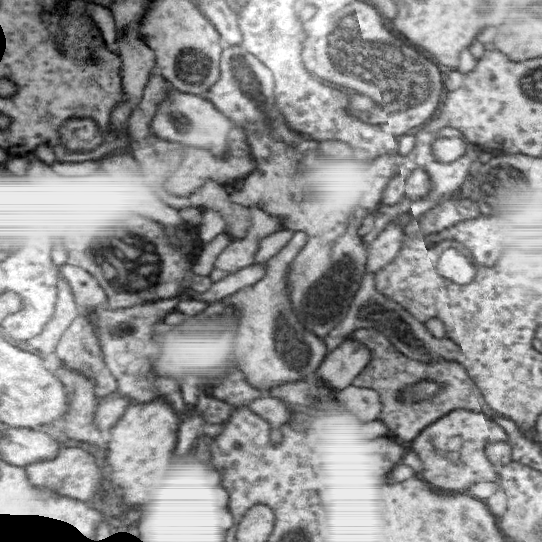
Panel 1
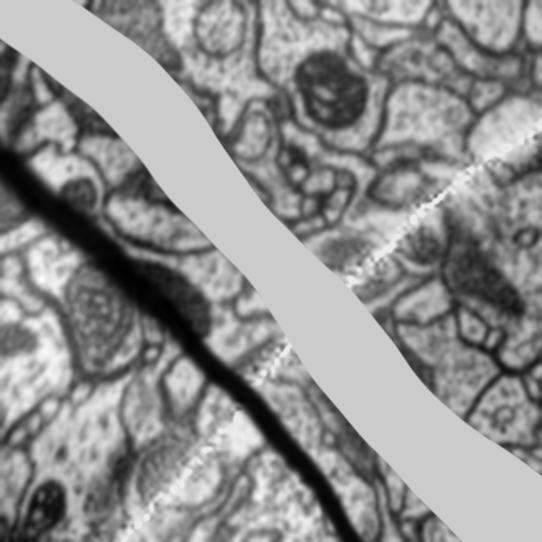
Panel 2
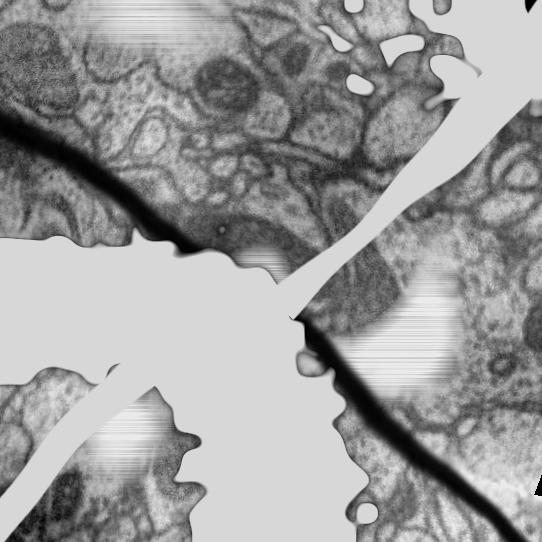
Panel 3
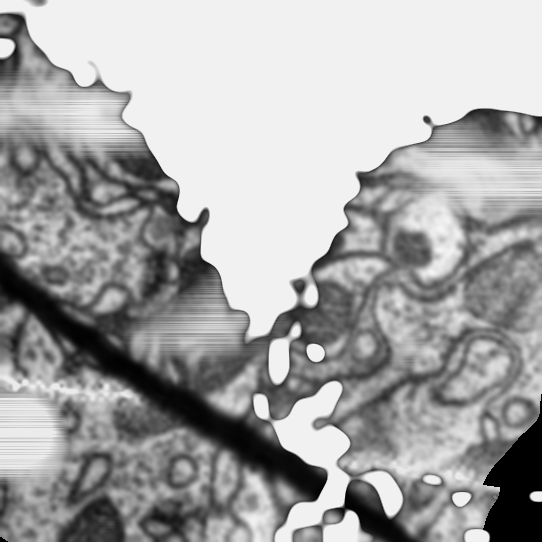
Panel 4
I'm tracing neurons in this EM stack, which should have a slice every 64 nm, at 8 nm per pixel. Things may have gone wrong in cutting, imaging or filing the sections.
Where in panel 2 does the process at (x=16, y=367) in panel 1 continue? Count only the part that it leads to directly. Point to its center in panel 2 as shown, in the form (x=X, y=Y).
(x=493, y=16)

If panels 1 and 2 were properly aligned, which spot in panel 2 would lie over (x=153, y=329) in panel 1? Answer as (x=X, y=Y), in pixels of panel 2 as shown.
(x=400, y=127)

